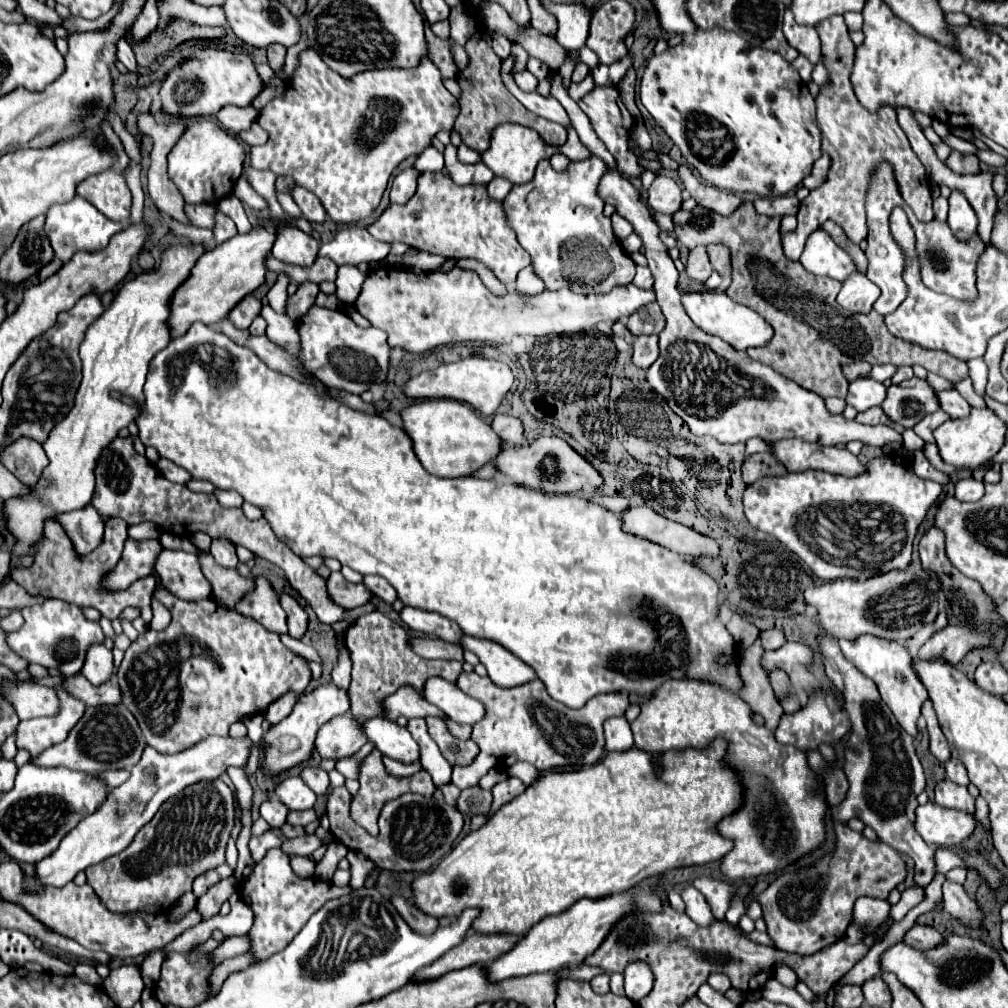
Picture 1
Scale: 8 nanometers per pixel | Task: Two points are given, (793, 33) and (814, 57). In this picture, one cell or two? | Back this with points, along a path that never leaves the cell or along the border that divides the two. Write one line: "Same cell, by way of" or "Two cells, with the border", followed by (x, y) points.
Same cell, by way of (806, 41)

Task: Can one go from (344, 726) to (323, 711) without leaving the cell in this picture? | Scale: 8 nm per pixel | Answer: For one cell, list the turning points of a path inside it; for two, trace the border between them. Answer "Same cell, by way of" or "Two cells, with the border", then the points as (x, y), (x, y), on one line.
Two cells, with the border (315, 749), (317, 732), (322, 728), (322, 725), (331, 721), (334, 717), (345, 715), (349, 712)

